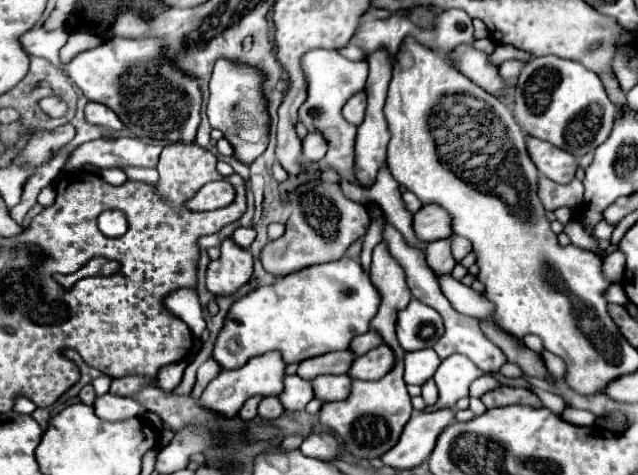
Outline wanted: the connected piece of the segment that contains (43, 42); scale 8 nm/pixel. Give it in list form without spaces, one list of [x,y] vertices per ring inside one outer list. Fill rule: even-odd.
[[[36,26],[36,28],[28,30],[24,36],[20,36],[20,44],[26,52],[30,52],[34,56],[44,56],[60,68],[64,68],[64,66],[58,60],[58,50],[66,44],[66,40],[68,40],[68,32],[64,28],[46,32],[44,28]]]

